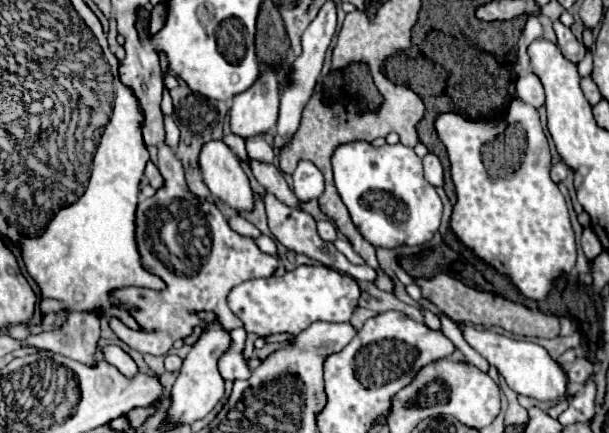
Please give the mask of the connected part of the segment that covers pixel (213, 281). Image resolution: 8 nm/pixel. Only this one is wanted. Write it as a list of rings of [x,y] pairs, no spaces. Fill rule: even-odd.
[[[165,142],[159,146],[159,170],[165,178],[163,188],[157,190],[153,198],[141,200],[137,206],[137,244],[143,266],[165,280],[165,290],[135,290],[125,288],[117,292],[117,300],[135,304],[139,310],[131,310],[141,330],[131,330],[117,318],[109,318],[113,332],[133,350],[141,354],[165,356],[175,340],[183,340],[193,334],[193,328],[211,326],[209,320],[201,318],[199,312],[213,312],[215,322],[231,332],[241,324],[241,320],[229,310],[227,294],[233,286],[251,278],[269,278],[279,268],[275,256],[263,254],[253,238],[237,234],[227,218],[219,212],[215,204],[197,198],[189,192],[185,184],[183,164],[177,160],[175,150]],[[165,224],[173,226],[173,234],[163,234]]]

